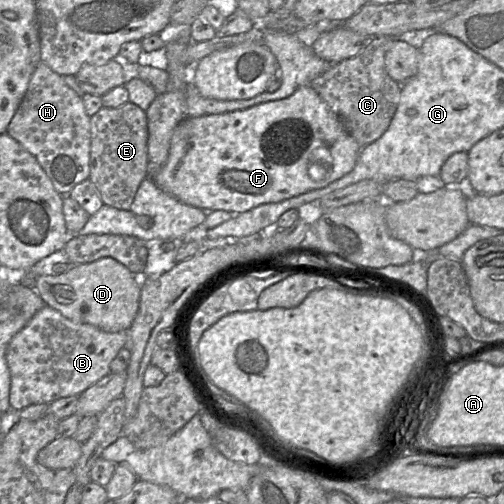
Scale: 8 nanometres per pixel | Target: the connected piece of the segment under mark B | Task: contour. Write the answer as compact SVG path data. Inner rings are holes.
M45 305L14 335L6 349L11 411L19 412L32 404L50 404L60 398L79 396L110 373L110 363L123 347L128 347L128 330L105 332L91 324L71 321Z

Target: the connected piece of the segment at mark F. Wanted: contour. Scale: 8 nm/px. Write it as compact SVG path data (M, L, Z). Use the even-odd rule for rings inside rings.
M311 85L299 87L291 96L254 105L243 110L221 114L188 117L174 130L167 162L154 177L154 183L163 192L175 197L180 202L200 208L204 211L224 210L232 214L246 212L261 204L277 203L303 193L326 187L331 182L348 174L356 165L361 145L347 131L340 117L319 96Z

